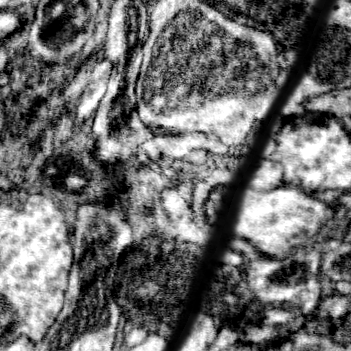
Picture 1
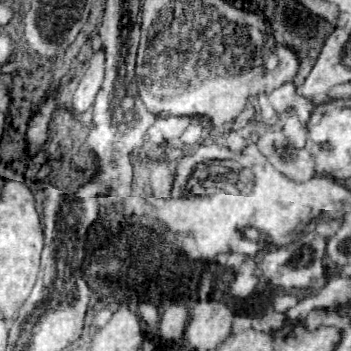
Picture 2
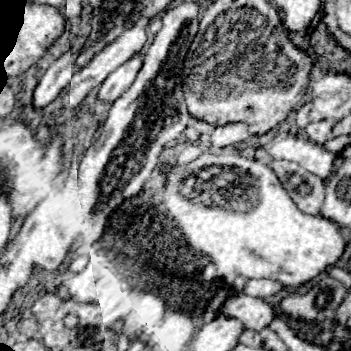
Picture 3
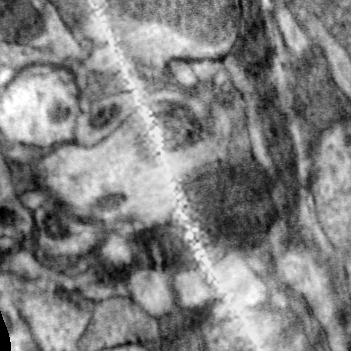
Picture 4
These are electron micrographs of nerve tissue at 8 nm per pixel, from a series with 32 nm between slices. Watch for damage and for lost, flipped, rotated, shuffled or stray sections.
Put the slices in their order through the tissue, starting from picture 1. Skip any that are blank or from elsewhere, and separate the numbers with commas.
1, 2, 4, 3

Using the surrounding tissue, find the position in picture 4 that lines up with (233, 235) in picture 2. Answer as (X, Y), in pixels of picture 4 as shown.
(125, 203)

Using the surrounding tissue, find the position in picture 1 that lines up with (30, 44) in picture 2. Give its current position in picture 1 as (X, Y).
(32, 55)

